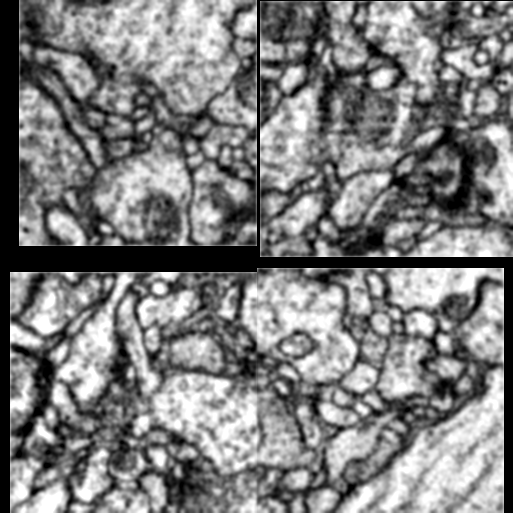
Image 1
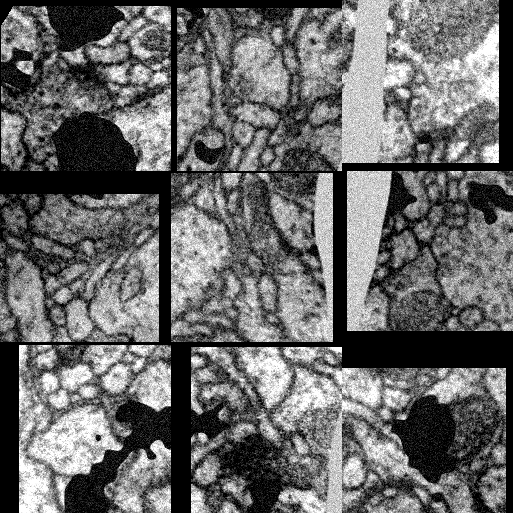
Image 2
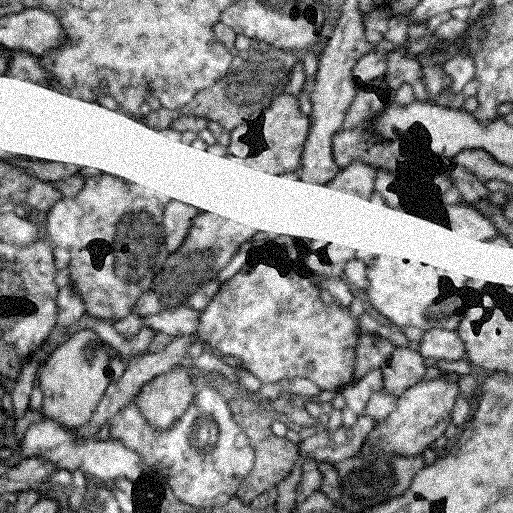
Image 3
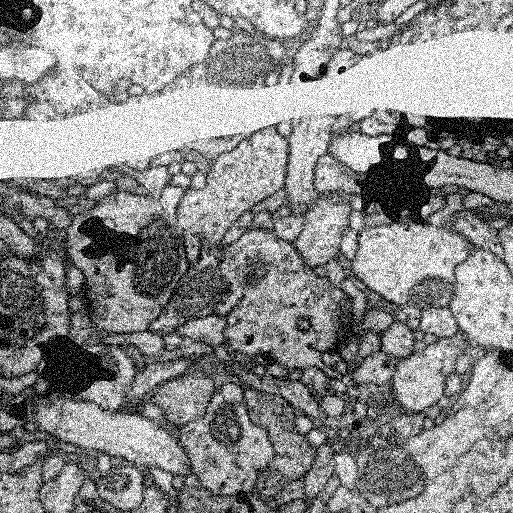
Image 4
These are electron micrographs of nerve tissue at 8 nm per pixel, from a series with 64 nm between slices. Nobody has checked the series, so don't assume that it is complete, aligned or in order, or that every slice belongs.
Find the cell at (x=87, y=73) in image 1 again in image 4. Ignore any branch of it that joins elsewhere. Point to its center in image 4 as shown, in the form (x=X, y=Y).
(x=29, y=65)

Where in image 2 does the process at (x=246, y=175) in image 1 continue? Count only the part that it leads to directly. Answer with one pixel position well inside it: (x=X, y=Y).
(x=312, y=260)

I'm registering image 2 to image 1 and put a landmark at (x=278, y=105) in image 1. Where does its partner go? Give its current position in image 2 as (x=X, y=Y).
(x=381, y=375)

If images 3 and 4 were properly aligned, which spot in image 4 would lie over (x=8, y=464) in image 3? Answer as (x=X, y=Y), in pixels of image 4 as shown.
(x=35, y=437)

